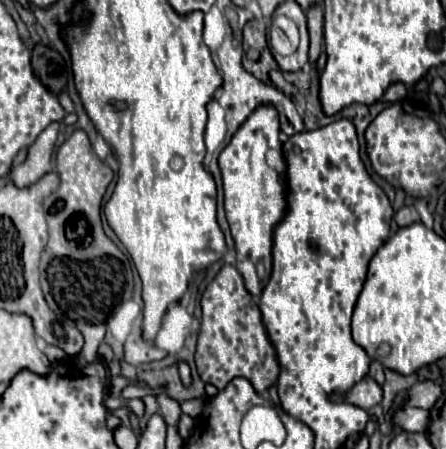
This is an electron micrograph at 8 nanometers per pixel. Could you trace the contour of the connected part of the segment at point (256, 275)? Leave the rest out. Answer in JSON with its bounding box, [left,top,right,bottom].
[219,104,287,298]

